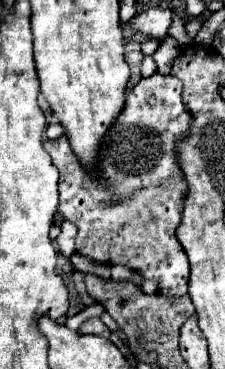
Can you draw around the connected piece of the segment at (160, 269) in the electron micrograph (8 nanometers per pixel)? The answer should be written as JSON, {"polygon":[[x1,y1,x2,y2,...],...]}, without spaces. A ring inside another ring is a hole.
{"polygon":[[152,74,150,78,142,78,132,90,126,94,126,106,122,114,116,118,112,128,108,130,102,144,102,162,100,176,88,174,76,160,72,148,68,146,68,138,60,136,58,140,46,140,44,148,52,156,54,166,60,172,58,192,60,204,58,212,76,224,76,252,90,258,96,264,106,266,126,266,142,274,146,280,158,280,158,294,164,298,178,298,188,294,188,258,176,240,176,226,180,224,180,210,186,196,186,182,182,178,180,166,174,154,174,142,184,136,190,128,190,112,182,104,182,84,174,76],[104,184,112,184,114,192,108,192]]}

